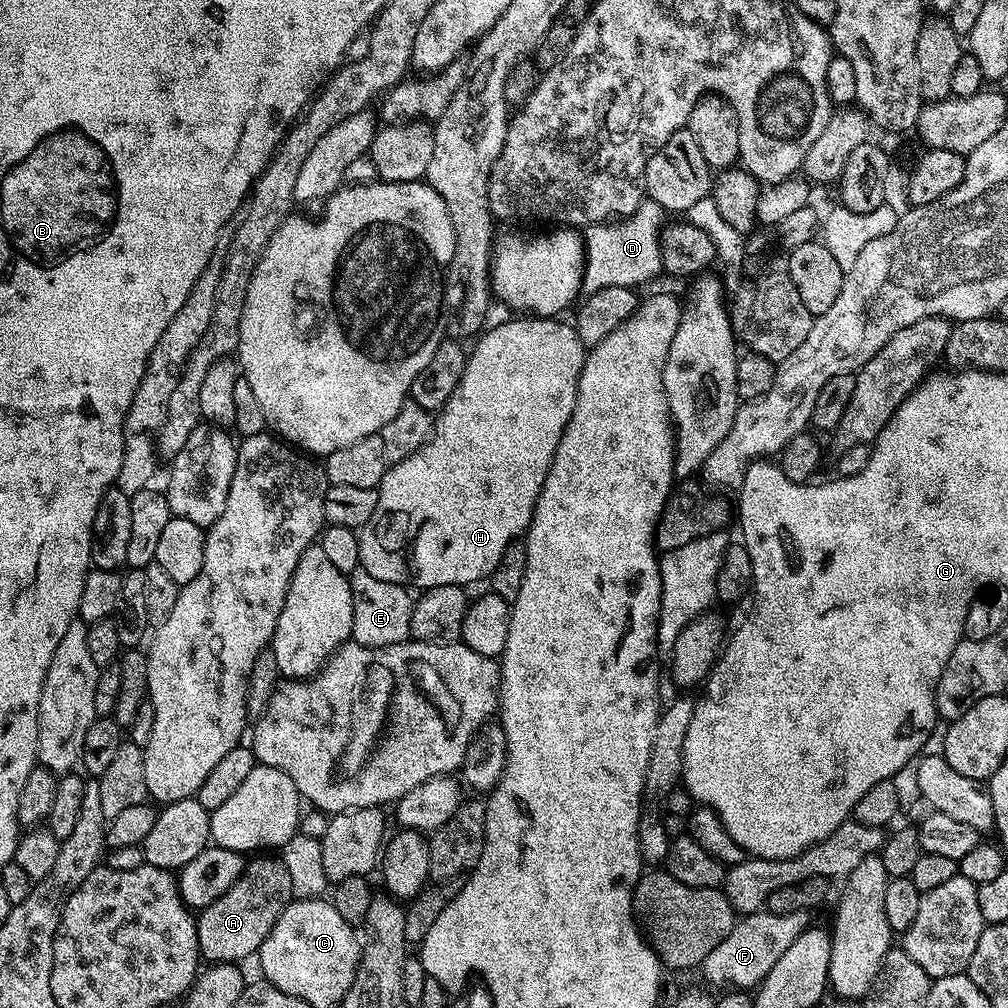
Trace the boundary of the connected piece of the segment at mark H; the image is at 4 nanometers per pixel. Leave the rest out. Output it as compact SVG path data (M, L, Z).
M509 318L502 326L487 329L475 341L477 344L473 346L472 352L470 348L467 353L464 373L454 394L450 394L450 398L435 417L431 439L425 441L420 449L410 454L404 461L391 465L388 473L382 478L378 489L378 506L374 506L370 522L366 522L358 532L360 567L366 570L366 574L374 574L374 578L382 578L382 582L403 584L416 590L455 584L469 586L468 584L482 579L483 576L484 579L491 577L494 566L498 566L505 550L527 533L534 514L534 506L538 502L538 494L550 470L550 462L554 462L558 442L570 422L570 414L576 405L578 378L582 374L586 355L584 343L578 338L575 327L571 323L563 324L562 321L560 318Z

